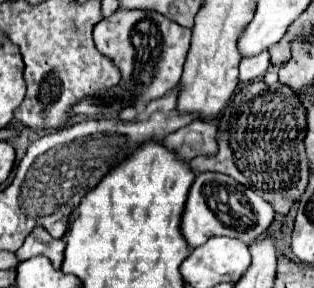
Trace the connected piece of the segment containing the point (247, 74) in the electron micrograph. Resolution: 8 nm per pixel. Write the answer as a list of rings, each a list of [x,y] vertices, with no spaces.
[[[260,52],[258,56],[244,58],[239,64],[240,82],[242,82],[242,84],[244,84],[244,82],[252,82],[254,78],[262,76],[268,66],[270,66],[270,56],[268,56],[268,52]]]

